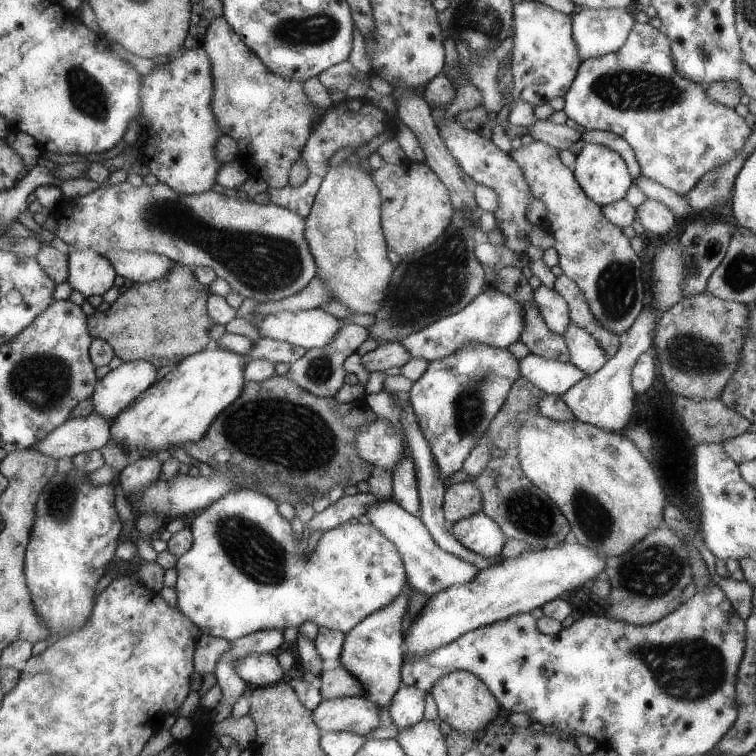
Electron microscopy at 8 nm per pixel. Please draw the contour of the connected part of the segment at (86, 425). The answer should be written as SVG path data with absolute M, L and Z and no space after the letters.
M99 413L71 417L27 449L49 455L55 461L63 456L79 457L84 452L100 449L110 439L109 425Z

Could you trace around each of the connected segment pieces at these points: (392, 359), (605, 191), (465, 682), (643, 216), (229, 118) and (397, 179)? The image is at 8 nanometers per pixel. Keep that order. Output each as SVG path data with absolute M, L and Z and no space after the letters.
M399 341L381 343L377 348L360 356L363 368L368 372L384 371L402 366L410 359L407 349Z
M585 143L571 169L587 198L600 207L623 199L631 186L623 158L604 145Z
M453 671L439 677L428 690L437 707L437 719L448 724L451 729L460 733L475 732L482 729L491 719L504 713L494 695L474 674L467 671Z
M646 198L636 207L636 218L645 232L651 232L654 236L667 234L675 224L675 216L661 201Z
M221 15L208 24L202 46L212 64L212 113L215 114L222 134L229 135L237 143L237 162L247 171L249 177L261 178L267 182L269 189L289 186L290 166L300 156L307 136L310 136L311 116L315 112L313 104L301 90L301 82L273 74Z
M411 161L405 166L385 163L370 175L380 194L383 238L400 258L425 249L447 230L454 212L450 193L425 161Z

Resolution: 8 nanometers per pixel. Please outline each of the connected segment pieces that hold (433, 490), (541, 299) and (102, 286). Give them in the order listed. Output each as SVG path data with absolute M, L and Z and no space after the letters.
M399 392L396 394L398 396L398 407L400 408L400 423L402 424L402 429L404 430L408 445L410 446L410 457L414 462L416 468L416 482L418 483L418 498L420 500L419 514L418 517L426 526L426 529L430 531L433 539L444 551L449 554L455 555L457 558L463 559L465 562L471 563L478 571L482 571L487 567L492 567L495 563L502 560L502 557L495 555L492 557L484 557L479 553L473 552L471 549L465 548L460 542L454 539L454 536L449 532L449 528L446 527L446 520L444 519L444 514L442 511L442 498L445 492L444 484L442 483L437 465L432 457L432 452L427 446L426 438L421 434L419 430L414 410L408 401L408 394L404 392Z
M539 285L533 290L533 300L543 317L545 324L558 335L563 334L568 318L568 306L565 299L554 289Z
M87 249L73 250L67 254L67 260L66 282L85 298L102 295L114 284L117 274L105 256Z

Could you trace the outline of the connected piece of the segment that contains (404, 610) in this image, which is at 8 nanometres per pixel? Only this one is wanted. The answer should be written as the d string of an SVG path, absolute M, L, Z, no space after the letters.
M403 586L401 594L381 609L374 610L351 630L344 634L342 647L338 656L339 662L364 687L364 696L369 702L375 703L383 718L388 717L387 710L394 694L401 688L401 668L403 661L403 630L402 622L408 614L408 603L412 596L412 586Z

